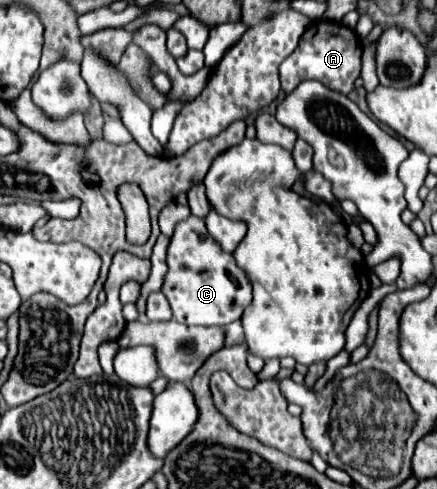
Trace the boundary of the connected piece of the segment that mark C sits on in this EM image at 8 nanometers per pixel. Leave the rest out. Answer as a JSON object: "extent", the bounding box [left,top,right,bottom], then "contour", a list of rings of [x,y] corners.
{"extent":[161,214,251,326],"contour":[[[193,214],[175,226],[167,248],[167,274],[161,292],[167,296],[173,318],[179,324],[227,326],[239,320],[243,310],[251,306],[251,282],[247,280],[247,272],[235,264],[231,252],[223,252],[223,248],[211,240],[205,220]]]}

